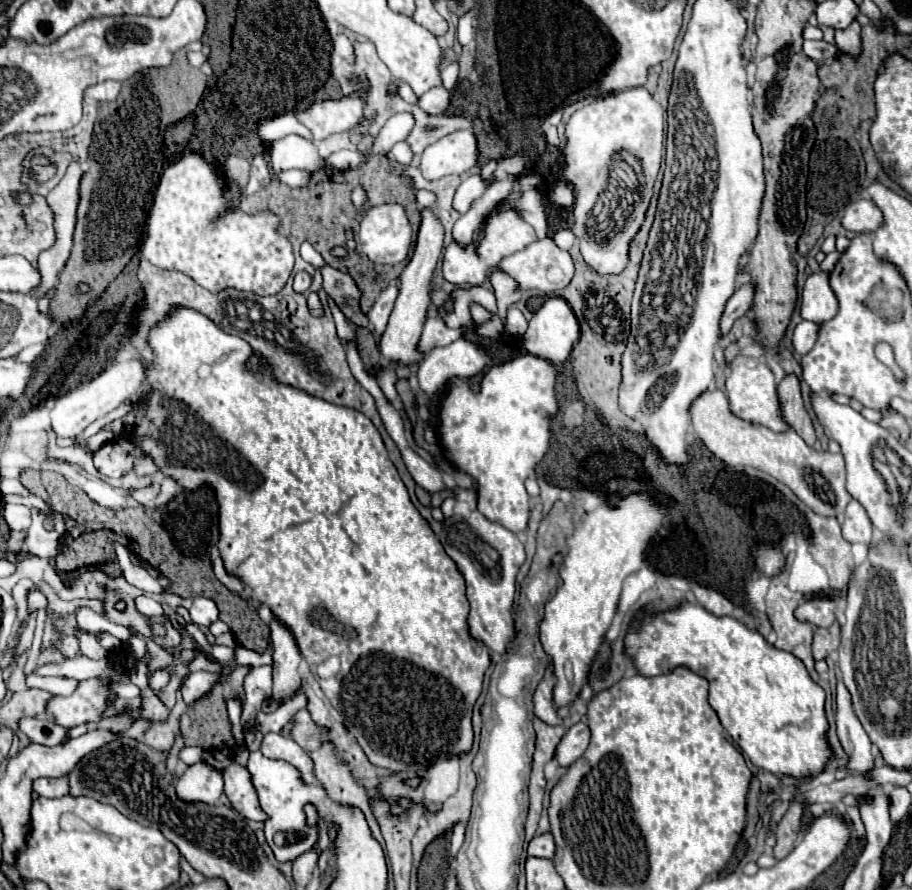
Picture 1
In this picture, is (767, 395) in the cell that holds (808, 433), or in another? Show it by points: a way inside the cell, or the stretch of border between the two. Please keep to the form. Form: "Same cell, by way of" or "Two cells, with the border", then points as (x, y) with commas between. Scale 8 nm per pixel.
Two cells, with the border (778, 380), (777, 390), (780, 394), (781, 410), (783, 411), (785, 422), (788, 422), (792, 426), (792, 429)

